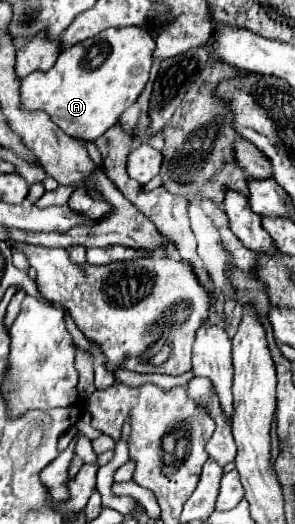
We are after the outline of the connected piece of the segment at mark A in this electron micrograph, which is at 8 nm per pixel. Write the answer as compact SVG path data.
M120 27L106 29L96 37L74 45L72 49L64 49L58 55L58 61L48 73L32 73L20 83L20 105L24 111L44 111L50 119L70 137L80 141L98 139L104 131L108 131L118 117L138 99L142 93L150 65L152 65L152 49L156 47L152 33L148 27Z

